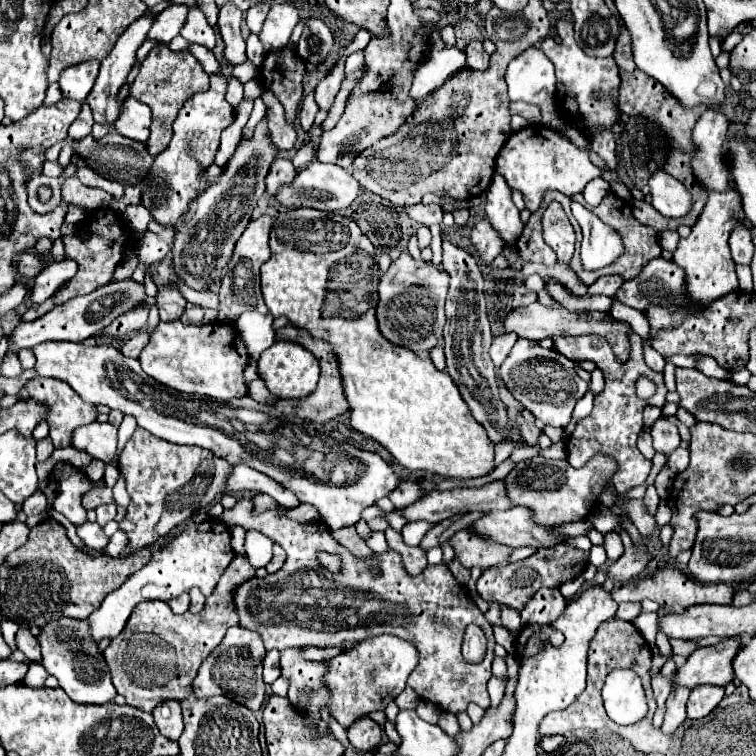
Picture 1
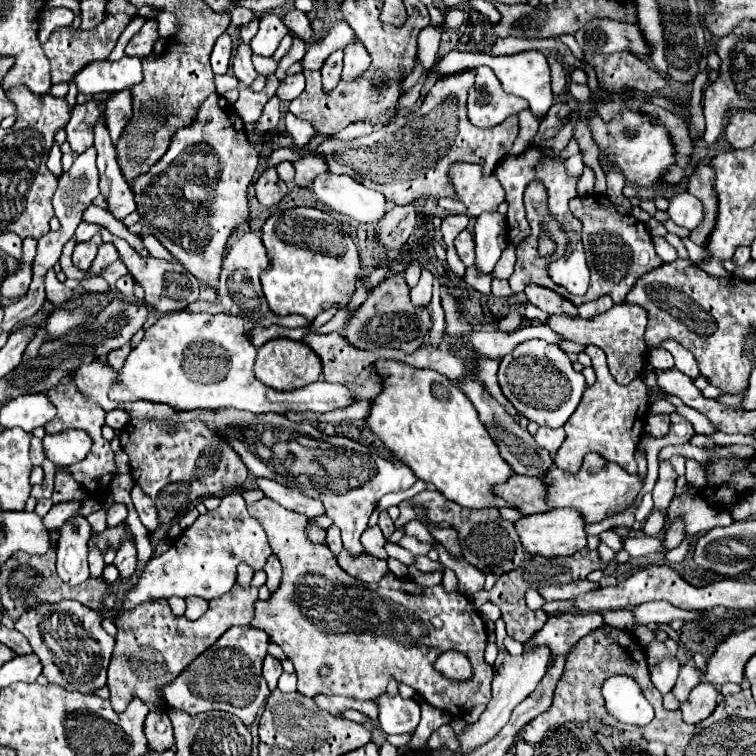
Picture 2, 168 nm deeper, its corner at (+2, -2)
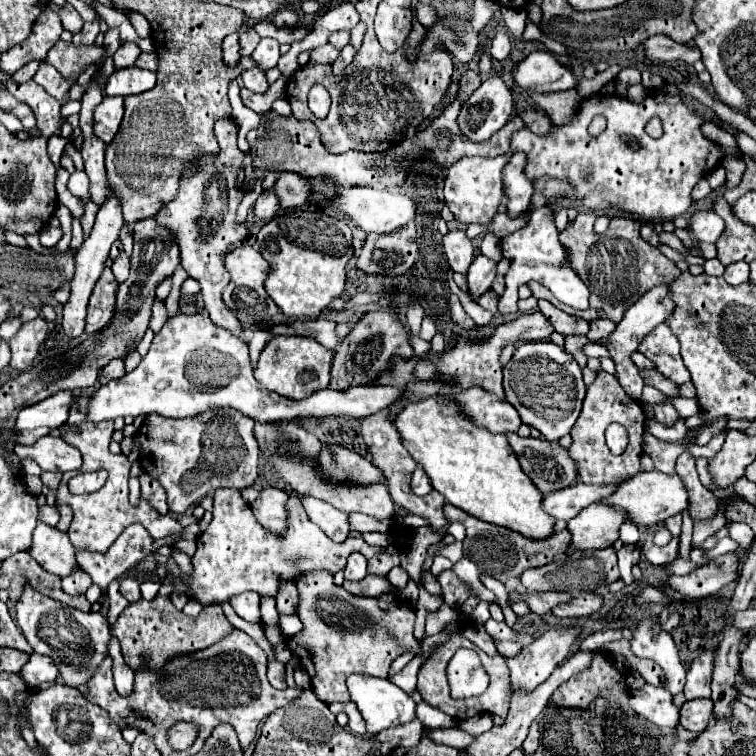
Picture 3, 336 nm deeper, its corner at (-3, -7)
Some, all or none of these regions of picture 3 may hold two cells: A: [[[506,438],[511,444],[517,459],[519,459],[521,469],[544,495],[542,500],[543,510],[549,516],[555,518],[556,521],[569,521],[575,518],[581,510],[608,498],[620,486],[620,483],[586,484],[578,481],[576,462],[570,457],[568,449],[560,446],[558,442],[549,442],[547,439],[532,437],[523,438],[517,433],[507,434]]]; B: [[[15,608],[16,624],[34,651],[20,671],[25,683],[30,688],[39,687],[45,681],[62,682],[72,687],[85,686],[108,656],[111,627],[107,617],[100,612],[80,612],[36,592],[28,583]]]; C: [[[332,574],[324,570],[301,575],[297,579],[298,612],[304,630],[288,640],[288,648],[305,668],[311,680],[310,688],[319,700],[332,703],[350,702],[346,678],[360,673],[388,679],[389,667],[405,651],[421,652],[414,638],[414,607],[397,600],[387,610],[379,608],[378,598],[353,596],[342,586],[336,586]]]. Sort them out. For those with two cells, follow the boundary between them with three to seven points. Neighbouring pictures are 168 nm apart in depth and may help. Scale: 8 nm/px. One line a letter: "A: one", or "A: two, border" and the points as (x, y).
A: two, border (577, 481), (560, 489), (544, 495)
B: two, border (34, 651), (49, 656), (56, 663), (59, 671), (58, 681)
C: one

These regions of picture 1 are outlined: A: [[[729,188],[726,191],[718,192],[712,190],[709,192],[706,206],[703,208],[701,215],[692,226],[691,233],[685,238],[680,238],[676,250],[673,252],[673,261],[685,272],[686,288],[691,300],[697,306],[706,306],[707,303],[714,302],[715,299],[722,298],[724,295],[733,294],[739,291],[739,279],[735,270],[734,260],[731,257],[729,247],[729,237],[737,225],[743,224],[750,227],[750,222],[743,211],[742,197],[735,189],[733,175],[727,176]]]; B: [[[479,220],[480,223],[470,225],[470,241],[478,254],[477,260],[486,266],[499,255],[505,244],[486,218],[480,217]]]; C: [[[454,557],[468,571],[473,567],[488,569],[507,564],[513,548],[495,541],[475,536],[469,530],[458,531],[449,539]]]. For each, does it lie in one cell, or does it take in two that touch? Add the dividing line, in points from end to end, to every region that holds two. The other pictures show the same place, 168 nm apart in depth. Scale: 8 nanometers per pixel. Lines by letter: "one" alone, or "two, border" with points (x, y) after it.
A: one
B: one
C: one

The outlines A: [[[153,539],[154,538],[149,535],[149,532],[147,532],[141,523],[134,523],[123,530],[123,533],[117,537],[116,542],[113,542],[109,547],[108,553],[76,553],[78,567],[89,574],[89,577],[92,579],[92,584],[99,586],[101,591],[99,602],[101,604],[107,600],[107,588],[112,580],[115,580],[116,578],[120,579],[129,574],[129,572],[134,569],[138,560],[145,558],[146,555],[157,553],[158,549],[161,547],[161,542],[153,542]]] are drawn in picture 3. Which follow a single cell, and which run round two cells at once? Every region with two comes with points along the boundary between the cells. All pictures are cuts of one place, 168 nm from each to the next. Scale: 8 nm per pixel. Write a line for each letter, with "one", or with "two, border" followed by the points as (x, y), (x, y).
A: one

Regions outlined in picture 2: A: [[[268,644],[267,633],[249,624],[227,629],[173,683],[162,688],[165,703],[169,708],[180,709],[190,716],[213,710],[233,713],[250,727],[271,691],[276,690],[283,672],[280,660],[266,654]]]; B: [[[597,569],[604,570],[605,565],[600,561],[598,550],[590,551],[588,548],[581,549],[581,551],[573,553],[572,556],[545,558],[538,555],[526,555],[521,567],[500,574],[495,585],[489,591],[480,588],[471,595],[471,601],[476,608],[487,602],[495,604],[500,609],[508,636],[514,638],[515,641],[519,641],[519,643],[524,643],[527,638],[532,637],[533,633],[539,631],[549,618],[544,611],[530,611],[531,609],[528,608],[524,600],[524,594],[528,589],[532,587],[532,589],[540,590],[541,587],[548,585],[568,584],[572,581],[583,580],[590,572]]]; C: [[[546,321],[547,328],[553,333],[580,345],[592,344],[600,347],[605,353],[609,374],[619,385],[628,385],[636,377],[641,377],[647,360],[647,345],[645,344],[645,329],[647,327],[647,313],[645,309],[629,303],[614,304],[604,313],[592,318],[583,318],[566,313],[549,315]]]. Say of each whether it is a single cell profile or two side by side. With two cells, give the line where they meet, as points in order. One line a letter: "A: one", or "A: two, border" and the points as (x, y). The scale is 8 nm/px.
A: two, border (266, 654), (262, 661), (262, 676), (270, 692)
B: one
C: one

